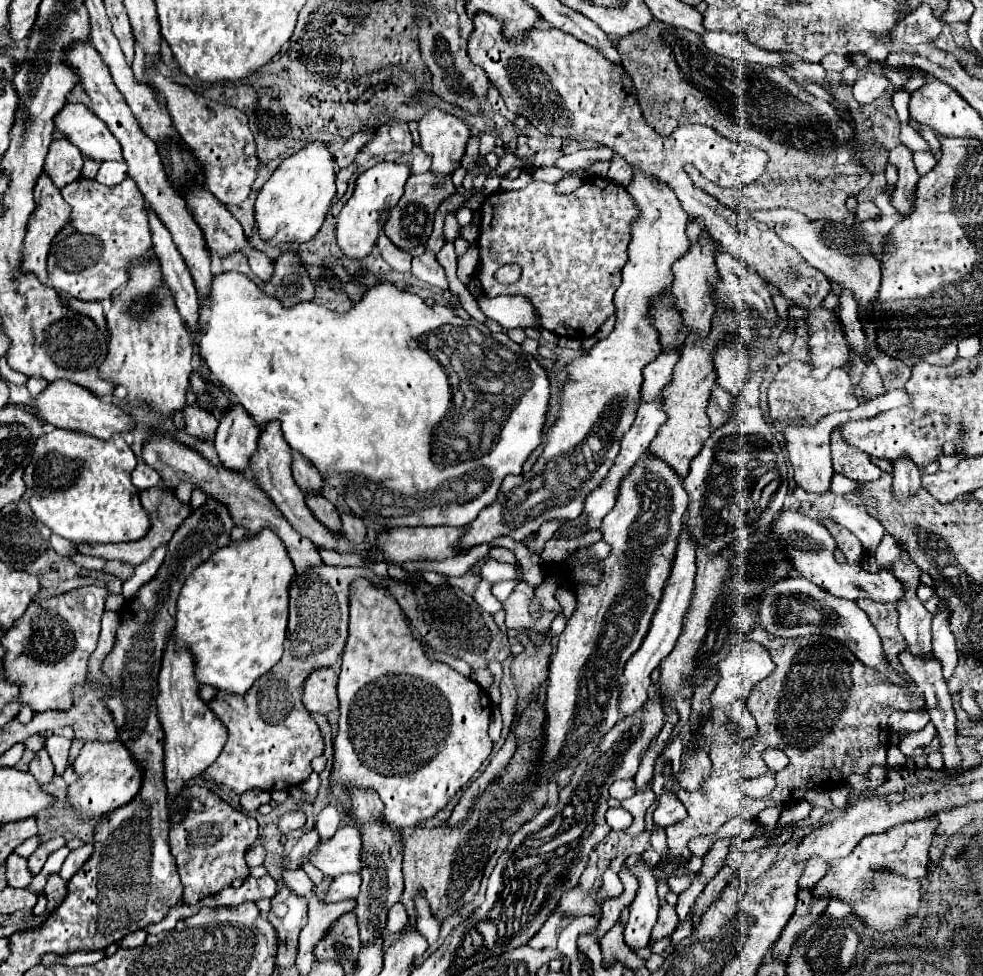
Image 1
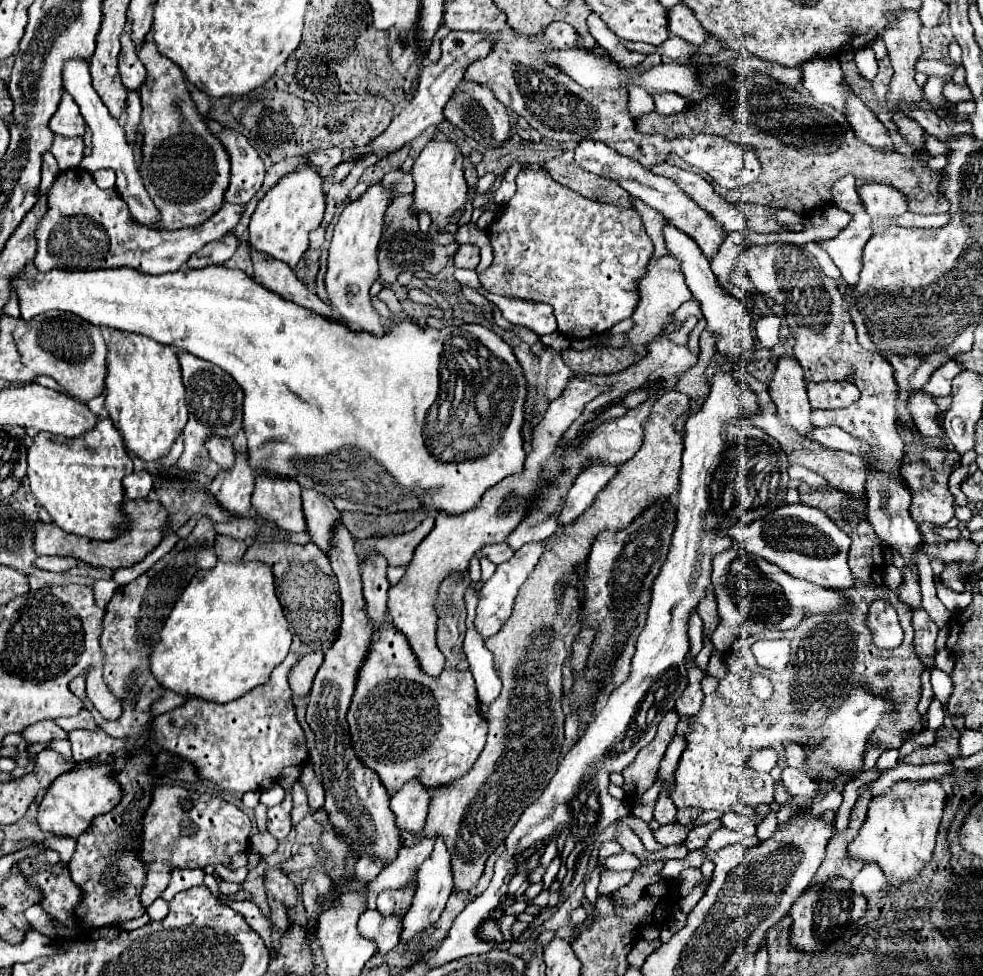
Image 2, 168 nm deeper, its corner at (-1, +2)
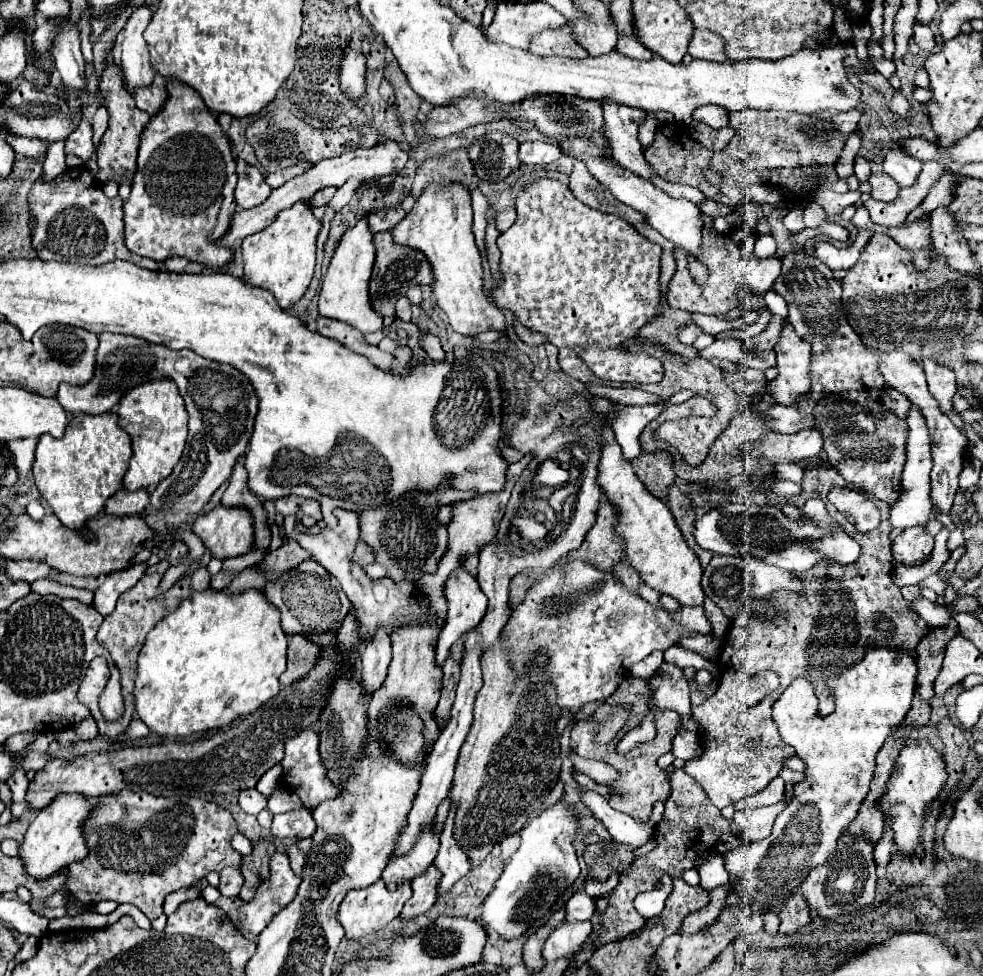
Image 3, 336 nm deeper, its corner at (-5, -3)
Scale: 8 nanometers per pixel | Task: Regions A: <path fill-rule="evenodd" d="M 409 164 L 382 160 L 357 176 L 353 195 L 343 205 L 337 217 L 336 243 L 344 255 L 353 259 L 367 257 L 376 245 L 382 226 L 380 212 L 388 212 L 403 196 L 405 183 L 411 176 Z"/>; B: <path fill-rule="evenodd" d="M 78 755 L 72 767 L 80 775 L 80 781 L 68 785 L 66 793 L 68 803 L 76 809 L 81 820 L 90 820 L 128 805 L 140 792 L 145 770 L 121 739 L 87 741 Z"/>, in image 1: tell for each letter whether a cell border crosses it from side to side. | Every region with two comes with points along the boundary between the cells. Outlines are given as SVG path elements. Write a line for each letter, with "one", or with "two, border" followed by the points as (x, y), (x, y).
A: one
B: one

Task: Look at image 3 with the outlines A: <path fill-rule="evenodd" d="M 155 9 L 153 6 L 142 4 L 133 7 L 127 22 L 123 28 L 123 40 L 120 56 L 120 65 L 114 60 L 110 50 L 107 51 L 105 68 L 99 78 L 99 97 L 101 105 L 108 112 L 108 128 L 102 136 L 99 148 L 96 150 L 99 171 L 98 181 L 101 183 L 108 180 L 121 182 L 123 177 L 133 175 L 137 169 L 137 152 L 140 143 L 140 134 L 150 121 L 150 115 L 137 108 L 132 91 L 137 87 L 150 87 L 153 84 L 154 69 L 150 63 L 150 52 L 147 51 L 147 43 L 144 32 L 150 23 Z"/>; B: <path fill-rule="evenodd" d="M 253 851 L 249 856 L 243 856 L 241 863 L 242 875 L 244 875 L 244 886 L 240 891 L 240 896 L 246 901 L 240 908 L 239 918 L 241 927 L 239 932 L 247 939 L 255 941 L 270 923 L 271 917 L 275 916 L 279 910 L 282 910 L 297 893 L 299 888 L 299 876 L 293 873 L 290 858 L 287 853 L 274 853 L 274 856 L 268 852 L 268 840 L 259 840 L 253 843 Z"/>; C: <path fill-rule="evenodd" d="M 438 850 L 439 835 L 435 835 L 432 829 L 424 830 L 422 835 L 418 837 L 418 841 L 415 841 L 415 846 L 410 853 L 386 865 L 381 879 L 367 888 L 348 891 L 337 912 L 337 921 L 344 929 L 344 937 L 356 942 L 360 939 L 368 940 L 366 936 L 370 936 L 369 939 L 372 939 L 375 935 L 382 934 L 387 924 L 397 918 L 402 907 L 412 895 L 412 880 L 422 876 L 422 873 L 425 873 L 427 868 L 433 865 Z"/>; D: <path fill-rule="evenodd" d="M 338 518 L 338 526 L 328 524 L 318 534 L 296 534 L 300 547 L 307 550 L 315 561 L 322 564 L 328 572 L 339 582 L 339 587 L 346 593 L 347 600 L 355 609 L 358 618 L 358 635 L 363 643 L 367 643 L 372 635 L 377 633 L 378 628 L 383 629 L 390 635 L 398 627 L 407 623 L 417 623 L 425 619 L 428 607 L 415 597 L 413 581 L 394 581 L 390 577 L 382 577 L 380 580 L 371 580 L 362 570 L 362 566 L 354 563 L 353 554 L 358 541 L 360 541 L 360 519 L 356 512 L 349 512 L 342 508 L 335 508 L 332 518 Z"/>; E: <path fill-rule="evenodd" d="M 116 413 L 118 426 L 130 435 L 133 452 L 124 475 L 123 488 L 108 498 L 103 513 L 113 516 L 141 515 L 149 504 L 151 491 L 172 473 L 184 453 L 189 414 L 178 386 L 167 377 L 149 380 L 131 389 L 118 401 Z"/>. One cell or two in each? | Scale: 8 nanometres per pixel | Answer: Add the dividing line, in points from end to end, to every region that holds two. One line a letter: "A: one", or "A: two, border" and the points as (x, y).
A: two, border (118, 66), (121, 68), (123, 84), (131, 92)
B: two, border (272, 856), (269, 860), (269, 875), (258, 886), (252, 899), (246, 902)
C: two, border (382, 879), (384, 885), (390, 890), (403, 882), (410, 883)
D: one
E: two, border (123, 487), (127, 490), (145, 487), (150, 491)

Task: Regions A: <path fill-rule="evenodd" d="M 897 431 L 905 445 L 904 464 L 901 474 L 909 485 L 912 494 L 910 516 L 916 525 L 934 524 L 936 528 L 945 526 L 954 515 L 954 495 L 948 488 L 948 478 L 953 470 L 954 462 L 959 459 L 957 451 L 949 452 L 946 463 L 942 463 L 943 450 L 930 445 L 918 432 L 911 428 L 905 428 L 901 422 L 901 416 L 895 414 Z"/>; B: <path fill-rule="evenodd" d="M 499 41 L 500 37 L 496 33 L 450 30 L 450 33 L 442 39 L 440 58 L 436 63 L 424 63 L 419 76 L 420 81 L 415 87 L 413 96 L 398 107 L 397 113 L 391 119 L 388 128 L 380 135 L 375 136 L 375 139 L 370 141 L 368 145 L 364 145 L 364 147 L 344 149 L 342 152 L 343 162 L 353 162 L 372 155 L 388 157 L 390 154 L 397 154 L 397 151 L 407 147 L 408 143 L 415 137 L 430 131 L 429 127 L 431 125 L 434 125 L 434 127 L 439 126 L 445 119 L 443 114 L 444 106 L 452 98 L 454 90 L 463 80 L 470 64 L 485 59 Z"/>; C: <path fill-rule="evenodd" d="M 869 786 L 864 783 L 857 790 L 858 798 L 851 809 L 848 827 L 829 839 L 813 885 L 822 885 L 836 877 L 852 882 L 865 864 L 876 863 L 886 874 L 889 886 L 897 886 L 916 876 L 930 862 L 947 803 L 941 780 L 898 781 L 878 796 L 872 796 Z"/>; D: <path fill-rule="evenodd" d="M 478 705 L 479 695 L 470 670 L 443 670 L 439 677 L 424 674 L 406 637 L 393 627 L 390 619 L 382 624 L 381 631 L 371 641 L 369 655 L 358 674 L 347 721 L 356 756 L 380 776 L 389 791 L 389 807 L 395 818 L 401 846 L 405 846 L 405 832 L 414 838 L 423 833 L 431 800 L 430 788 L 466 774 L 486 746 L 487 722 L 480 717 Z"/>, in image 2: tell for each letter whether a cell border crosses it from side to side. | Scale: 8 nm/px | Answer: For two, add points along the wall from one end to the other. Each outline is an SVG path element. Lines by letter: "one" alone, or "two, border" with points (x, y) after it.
A: one
B: one
C: two, border (873, 796), (868, 802), (866, 815), (859, 831), (847, 845), (847, 853), (864, 864)
D: two, border (429, 788), (417, 776), (414, 776), (404, 782), (390, 795)

